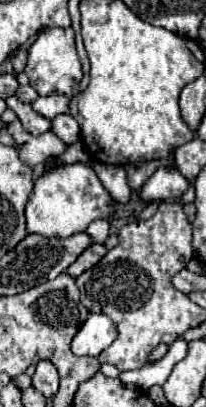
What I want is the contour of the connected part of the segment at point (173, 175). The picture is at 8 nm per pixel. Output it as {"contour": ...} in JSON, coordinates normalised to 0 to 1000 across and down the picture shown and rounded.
{"contour":[[[767,410],[767,420],[699,450],[680,484],[718,499],[757,489],[864,494],[913,459],[922,459],[922,445],[893,430],[874,430],[874,420],[816,420],[796,410]]]}

